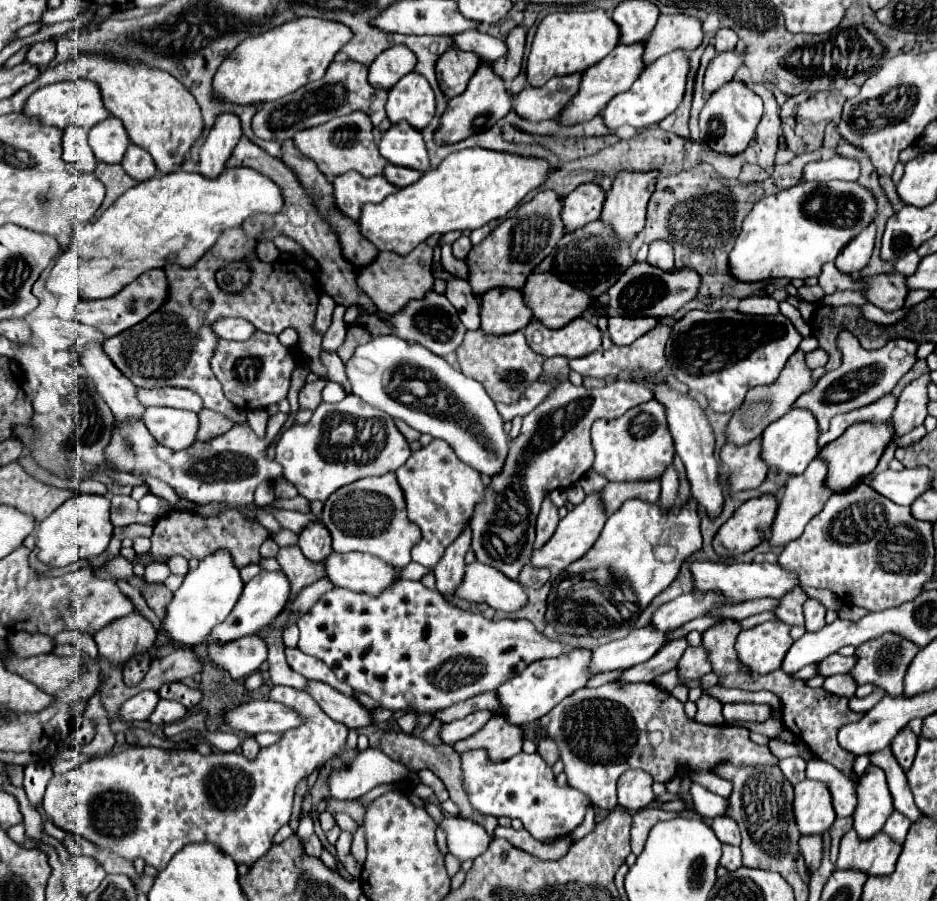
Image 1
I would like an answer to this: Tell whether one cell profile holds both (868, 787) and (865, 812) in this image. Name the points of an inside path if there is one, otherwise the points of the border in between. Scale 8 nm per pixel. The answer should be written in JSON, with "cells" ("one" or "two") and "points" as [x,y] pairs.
{"cells":"one","points":[[866,800]]}

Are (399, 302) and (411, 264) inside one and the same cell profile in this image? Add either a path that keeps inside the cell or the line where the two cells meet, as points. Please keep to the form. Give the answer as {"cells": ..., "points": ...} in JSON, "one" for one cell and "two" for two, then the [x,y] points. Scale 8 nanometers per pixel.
{"cells":"one","points":[[409,283]]}

